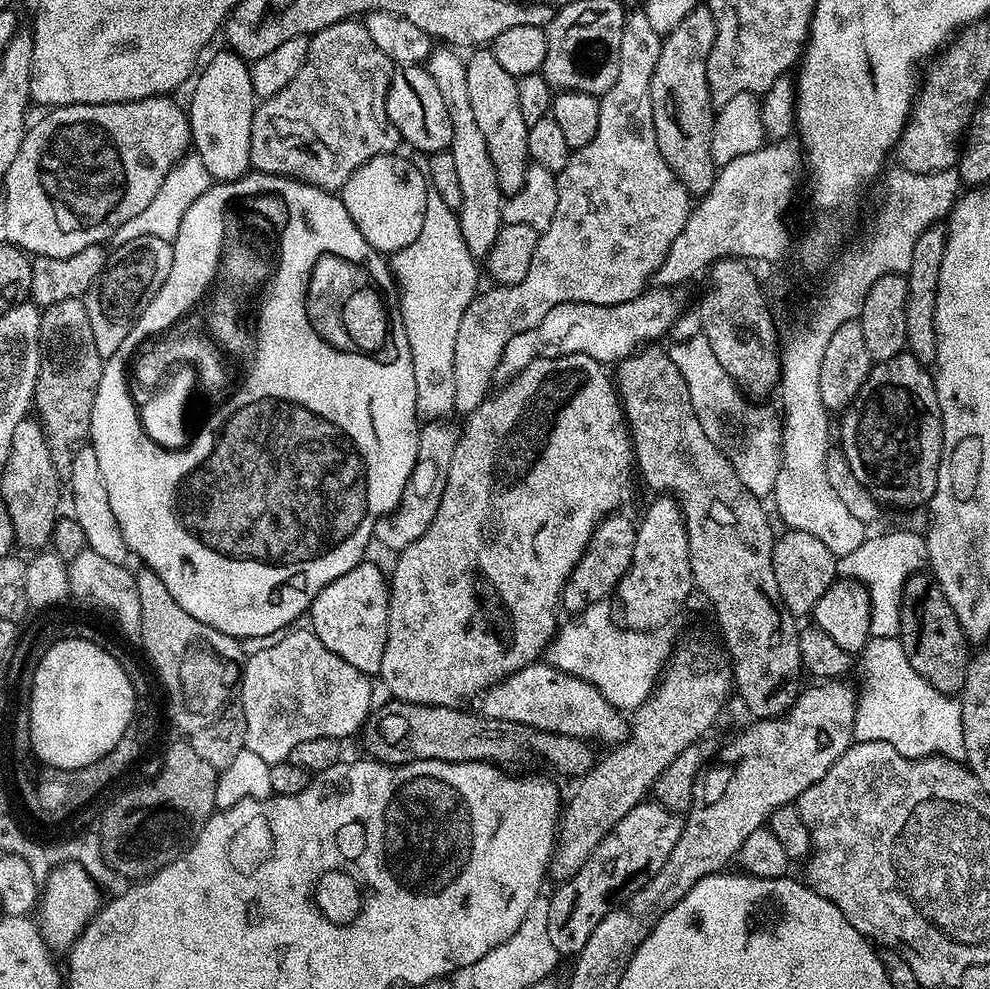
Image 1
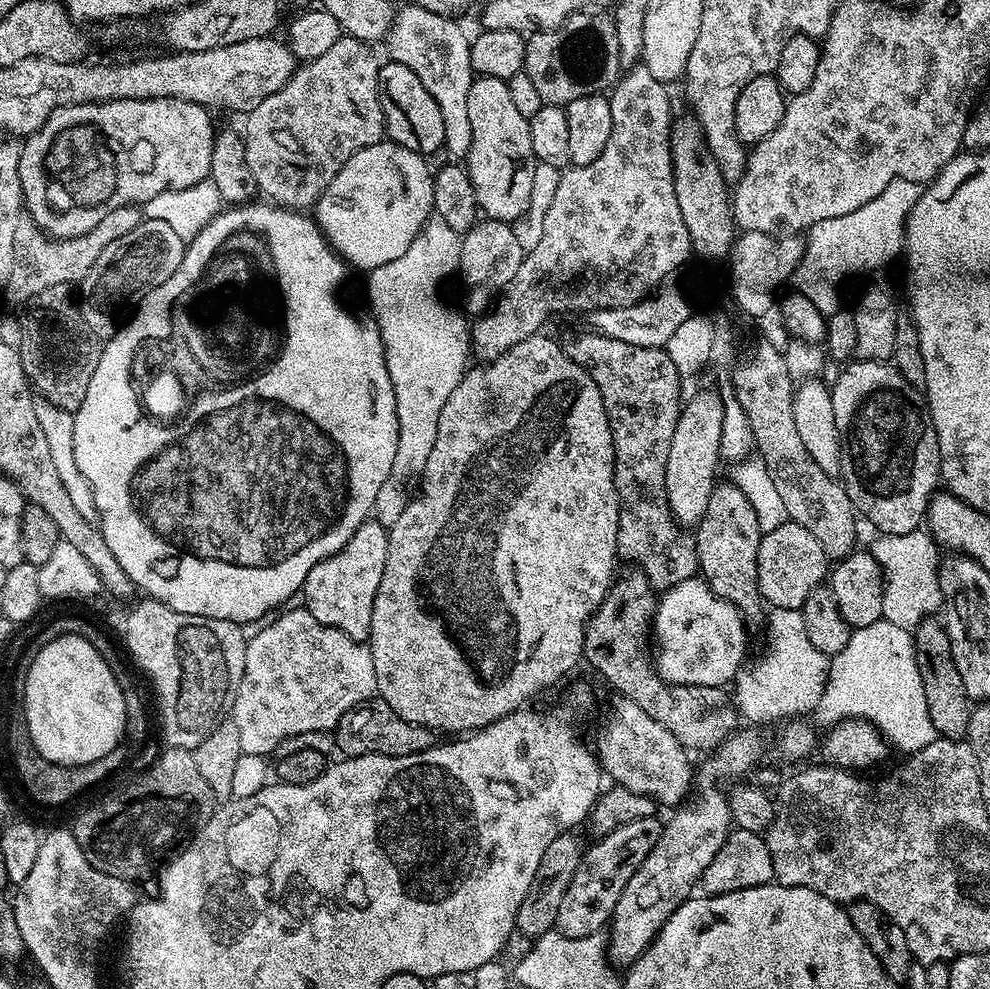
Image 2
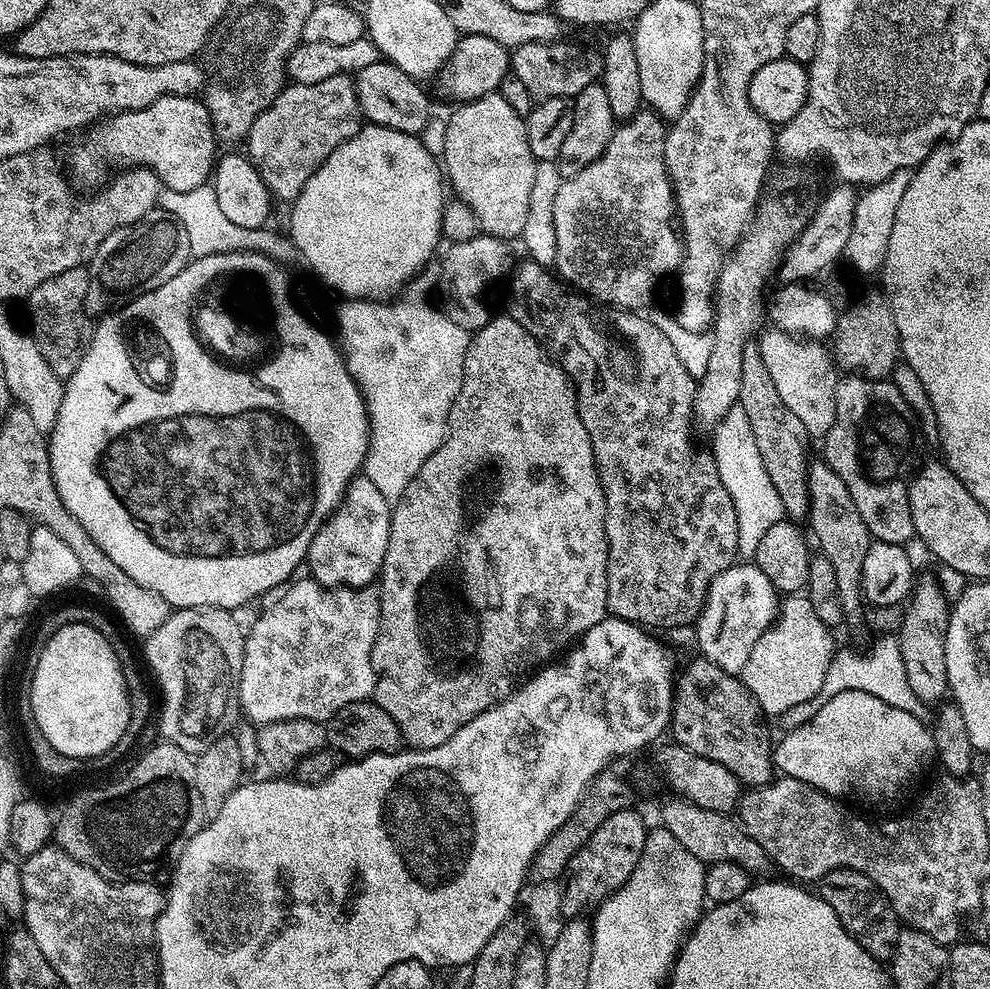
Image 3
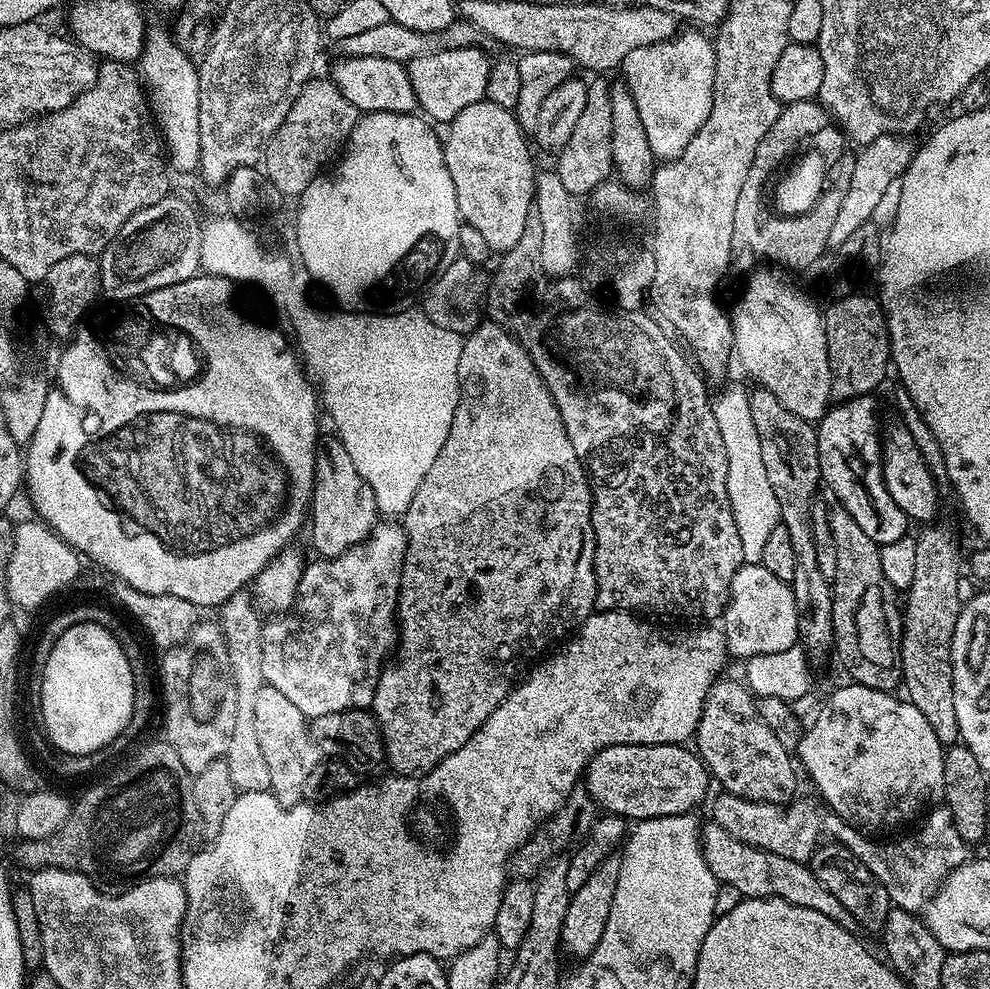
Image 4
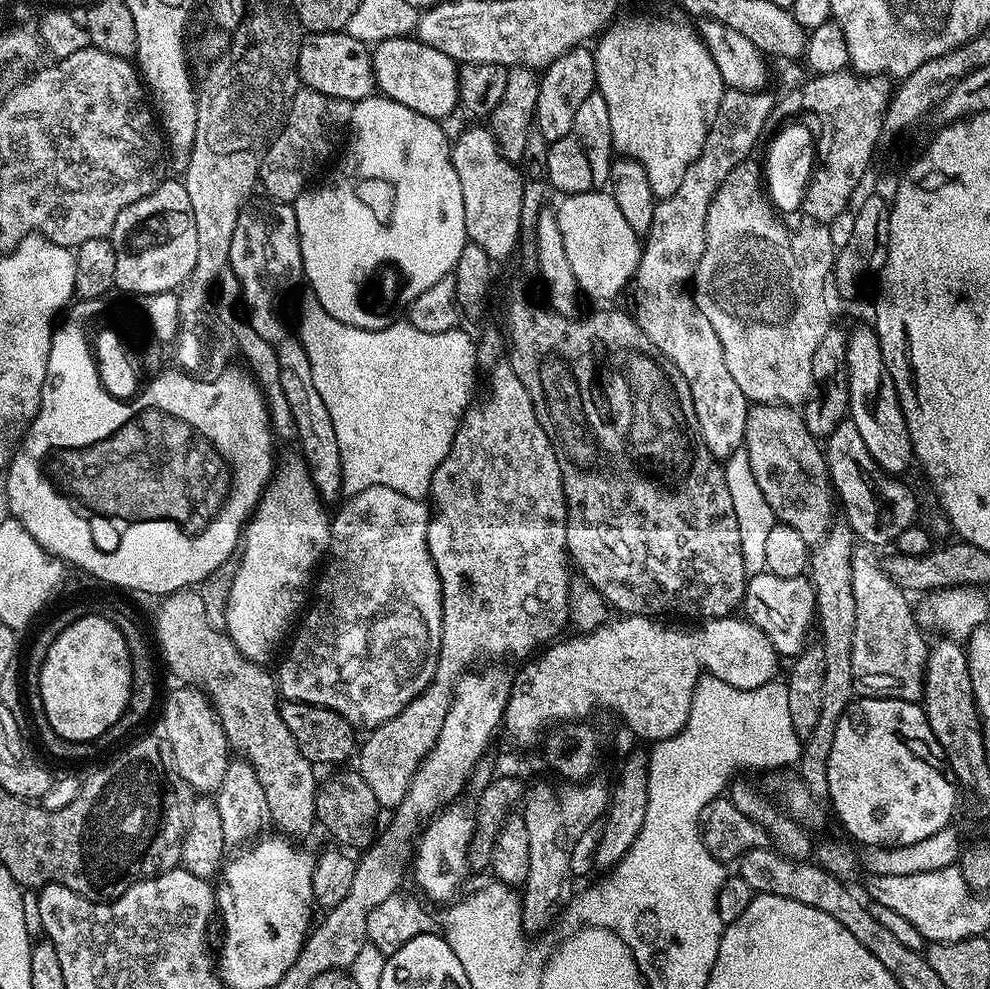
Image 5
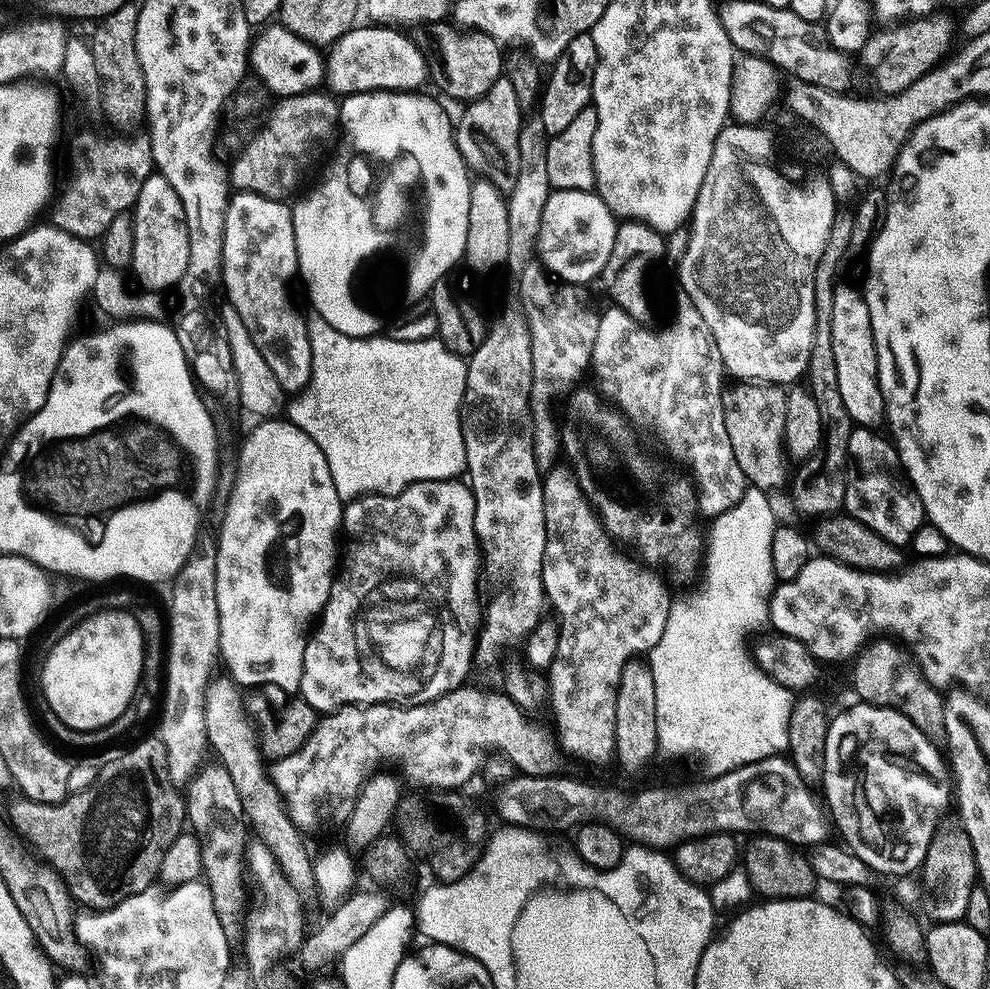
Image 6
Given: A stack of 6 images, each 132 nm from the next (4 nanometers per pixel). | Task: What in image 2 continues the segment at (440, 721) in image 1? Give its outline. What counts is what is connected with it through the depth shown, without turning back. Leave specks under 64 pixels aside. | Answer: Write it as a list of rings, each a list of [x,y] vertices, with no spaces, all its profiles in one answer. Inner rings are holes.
[[[373,698],[363,700],[358,706],[346,710],[334,729],[334,748],[341,757],[382,754],[383,756],[405,756],[430,750],[434,746],[434,733],[431,728],[406,722],[398,718],[393,708],[385,700]]]

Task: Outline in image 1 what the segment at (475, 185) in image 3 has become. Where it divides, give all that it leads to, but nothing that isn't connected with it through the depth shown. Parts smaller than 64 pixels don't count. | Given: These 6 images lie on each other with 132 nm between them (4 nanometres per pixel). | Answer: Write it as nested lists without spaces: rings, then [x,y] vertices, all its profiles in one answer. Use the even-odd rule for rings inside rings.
[[[480,46],[466,60],[466,94],[470,94],[470,107],[482,130],[486,150],[490,150],[490,162],[494,162],[494,174],[498,174],[498,186],[505,197],[522,190],[526,178],[528,159],[528,127],[522,122],[518,107],[517,77],[506,74],[498,58],[487,47]]]

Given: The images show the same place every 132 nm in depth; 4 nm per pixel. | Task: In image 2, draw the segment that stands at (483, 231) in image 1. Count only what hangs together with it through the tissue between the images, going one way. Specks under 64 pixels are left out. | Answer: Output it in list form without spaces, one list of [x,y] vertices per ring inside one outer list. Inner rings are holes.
[[[407,3],[401,8],[401,12],[399,9],[393,15],[392,27],[388,29],[387,55],[409,70],[414,70],[422,86],[426,86],[430,98],[438,102],[444,127],[443,151],[449,152],[452,158],[467,157],[470,150],[470,109],[466,106],[466,98],[474,79],[469,37],[464,37],[455,19]]]

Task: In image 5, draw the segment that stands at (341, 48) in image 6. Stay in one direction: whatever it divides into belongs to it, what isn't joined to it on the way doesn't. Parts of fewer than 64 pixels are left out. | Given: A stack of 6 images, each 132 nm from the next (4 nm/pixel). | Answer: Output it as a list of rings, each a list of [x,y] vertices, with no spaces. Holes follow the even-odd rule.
[[[407,35],[383,40],[371,49],[371,54],[376,88],[383,95],[437,122],[446,114],[457,111],[460,103],[458,64],[442,54],[442,50],[434,50],[434,46],[426,46],[421,40]]]

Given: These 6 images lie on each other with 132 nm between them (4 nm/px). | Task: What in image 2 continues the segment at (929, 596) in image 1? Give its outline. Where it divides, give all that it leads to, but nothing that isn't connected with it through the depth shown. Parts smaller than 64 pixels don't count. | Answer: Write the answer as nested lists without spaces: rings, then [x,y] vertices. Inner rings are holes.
[[[929,618],[914,629],[912,641],[918,674],[922,674],[922,690],[926,690],[926,710],[930,710],[930,722],[934,722],[937,737],[949,740],[967,737],[974,704],[968,699],[962,674],[958,674],[958,666],[954,663],[954,650],[950,650],[948,631],[939,619]]]

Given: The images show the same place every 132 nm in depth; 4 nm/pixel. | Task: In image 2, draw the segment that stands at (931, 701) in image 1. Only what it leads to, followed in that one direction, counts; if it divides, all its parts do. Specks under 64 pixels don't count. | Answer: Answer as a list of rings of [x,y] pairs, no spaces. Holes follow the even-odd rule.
[[[883,618],[870,622],[870,626],[851,629],[845,648],[831,657],[826,688],[814,711],[815,723],[831,726],[839,724],[841,720],[866,720],[880,729],[893,749],[901,748],[904,754],[922,750],[937,740],[934,722],[930,722],[930,710],[926,710],[926,690],[922,690],[922,674],[918,674],[912,638],[913,633],[909,629],[894,626],[894,622]]]

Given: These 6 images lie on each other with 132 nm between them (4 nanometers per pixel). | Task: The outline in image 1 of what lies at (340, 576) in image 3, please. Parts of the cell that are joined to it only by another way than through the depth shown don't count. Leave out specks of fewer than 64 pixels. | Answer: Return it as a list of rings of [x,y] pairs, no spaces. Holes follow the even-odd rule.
[[[361,562],[342,578],[330,582],[314,598],[310,609],[310,630],[326,650],[334,650],[342,662],[350,662],[354,670],[372,678],[382,666],[382,650],[386,650],[388,629],[389,581],[376,564]]]

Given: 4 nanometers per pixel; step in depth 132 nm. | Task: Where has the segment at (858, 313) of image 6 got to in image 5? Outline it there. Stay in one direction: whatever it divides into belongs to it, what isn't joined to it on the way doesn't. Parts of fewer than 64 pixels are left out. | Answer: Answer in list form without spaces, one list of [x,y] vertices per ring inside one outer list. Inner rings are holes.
[[[871,323],[860,324],[856,329],[848,332],[846,362],[848,363],[848,416],[852,424],[858,426],[858,434],[862,434],[862,442],[866,442],[866,450],[870,450],[870,458],[878,462],[882,471],[889,474],[904,474],[900,472],[906,471],[914,464],[912,443],[896,387],[884,361],[880,339]]]

